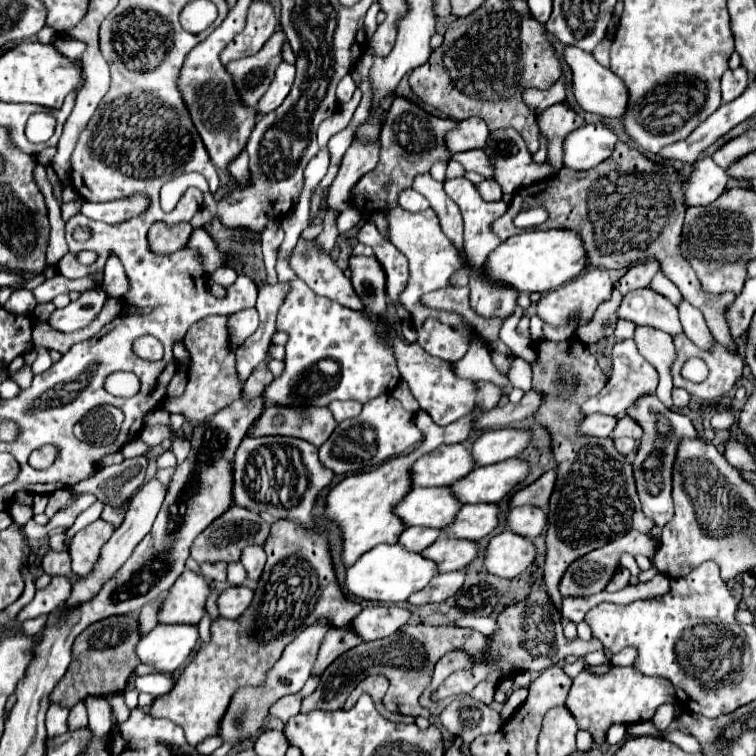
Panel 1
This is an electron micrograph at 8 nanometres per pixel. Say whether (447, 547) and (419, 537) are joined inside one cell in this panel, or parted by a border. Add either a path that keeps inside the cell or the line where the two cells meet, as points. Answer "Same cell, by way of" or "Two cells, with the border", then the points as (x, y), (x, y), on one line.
Two cells, with the border (421, 553), (424, 550), (426, 550), (426, 548), (429, 548), (432, 544), (434, 544), (434, 542), (437, 542), (440, 534)

